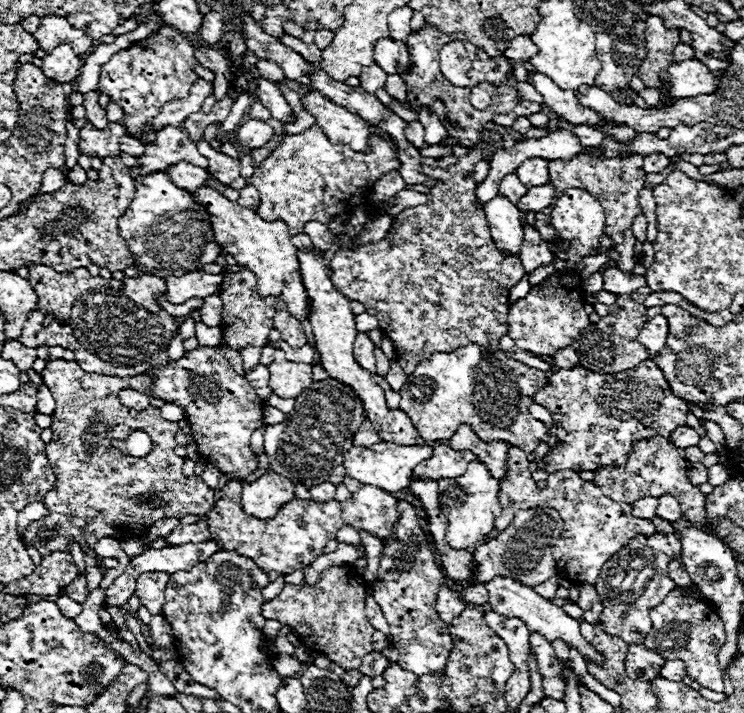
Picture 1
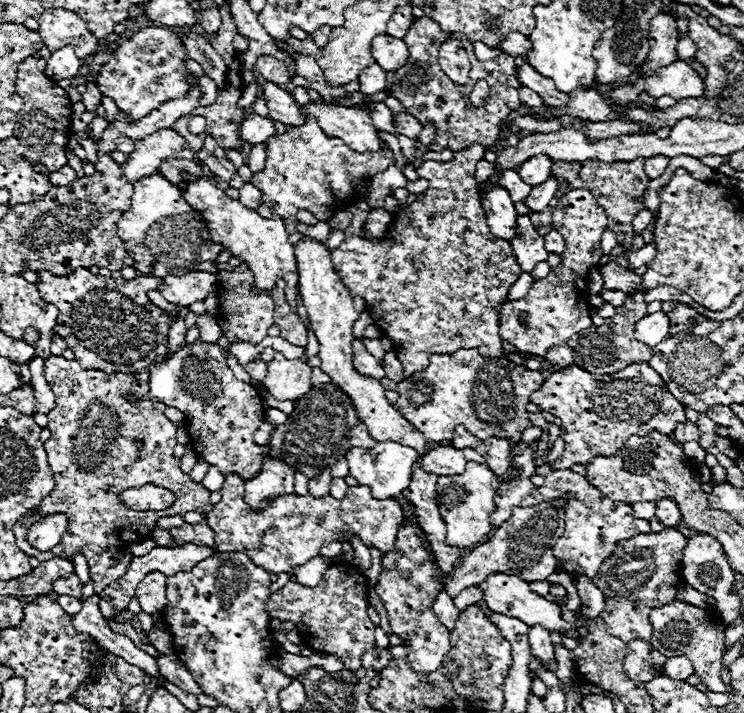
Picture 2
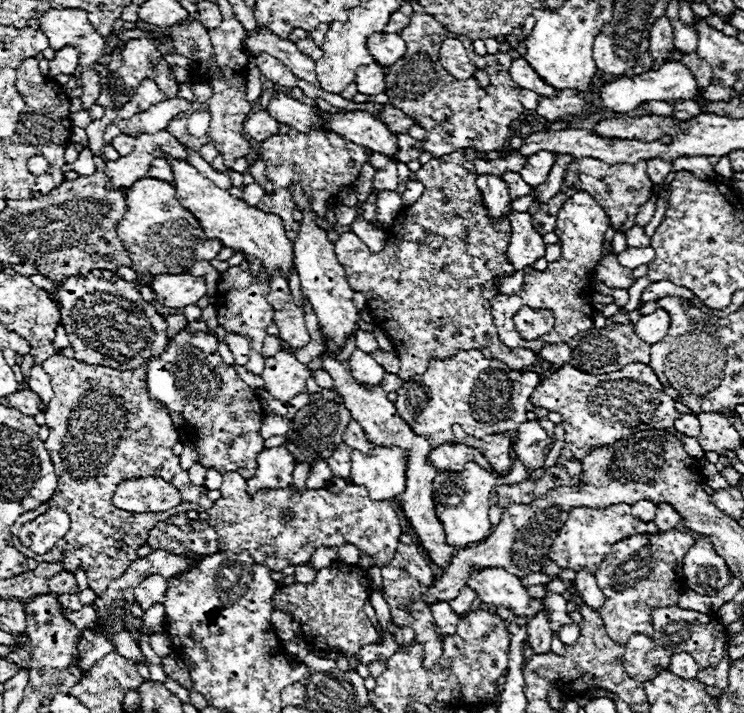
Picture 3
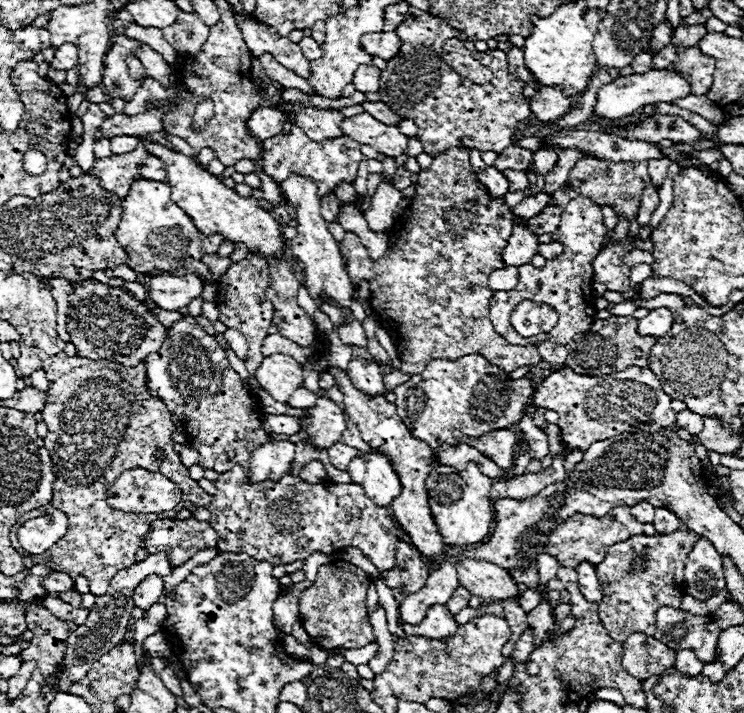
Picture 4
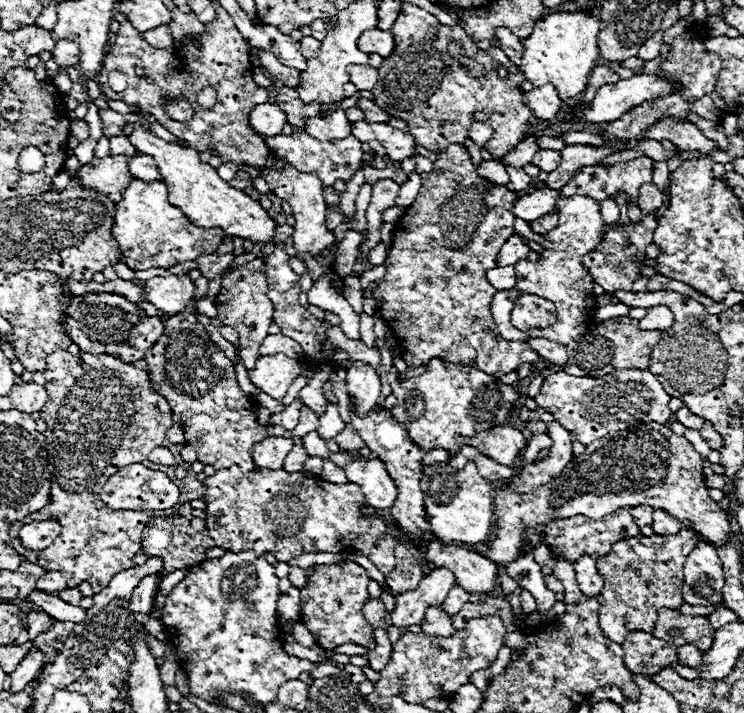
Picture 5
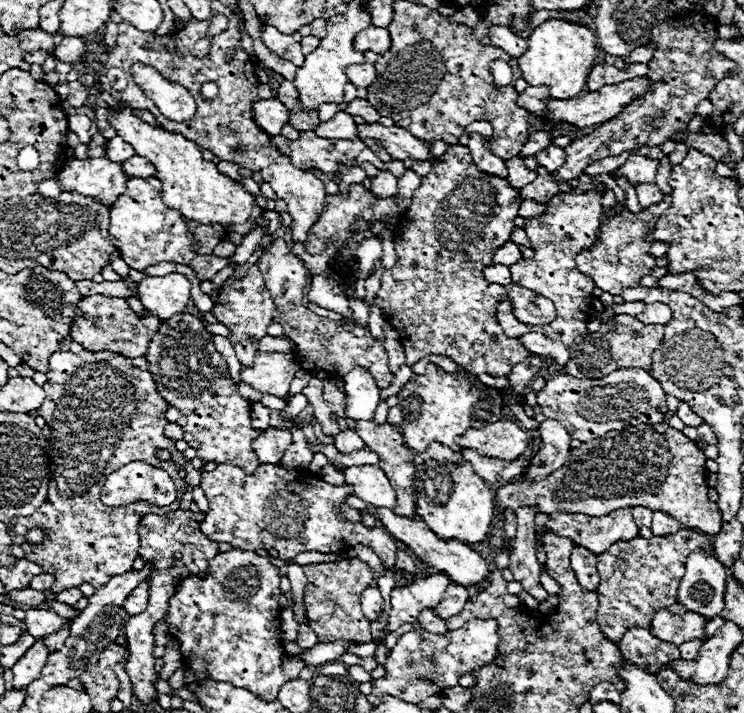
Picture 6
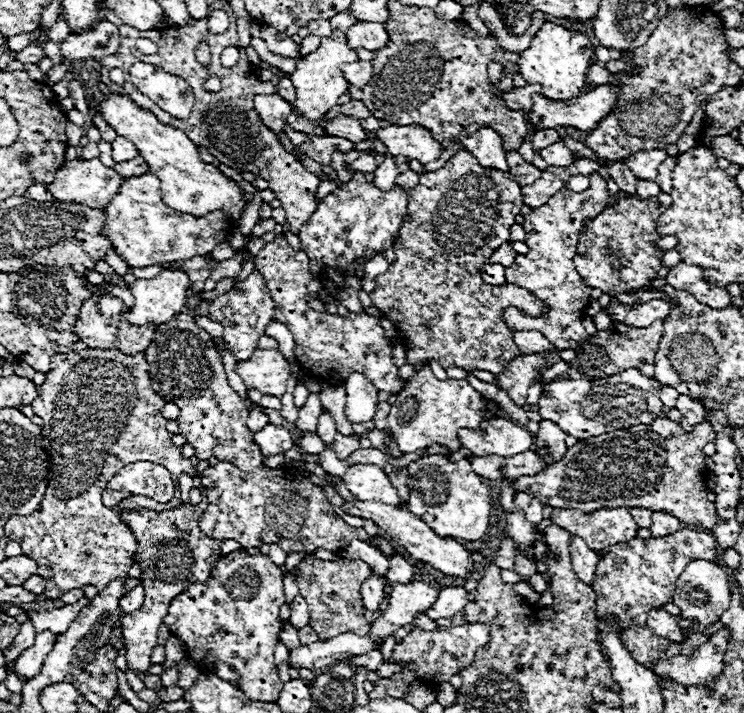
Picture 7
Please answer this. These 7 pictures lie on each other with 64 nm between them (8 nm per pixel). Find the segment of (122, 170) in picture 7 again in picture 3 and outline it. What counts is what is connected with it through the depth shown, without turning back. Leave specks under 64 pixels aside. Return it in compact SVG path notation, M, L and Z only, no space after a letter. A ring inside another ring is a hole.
M164 158L152 160L150 170L148 170L148 176L150 176L150 178L164 180L164 182L172 182L172 170L170 170L170 164L168 164Z

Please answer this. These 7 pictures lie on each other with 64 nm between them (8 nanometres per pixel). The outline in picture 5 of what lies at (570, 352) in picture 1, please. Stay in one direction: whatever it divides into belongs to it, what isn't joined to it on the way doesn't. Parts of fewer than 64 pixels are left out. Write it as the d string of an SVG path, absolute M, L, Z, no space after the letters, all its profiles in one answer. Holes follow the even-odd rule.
M530 338L530 340L528 340L528 346L530 346L532 350L536 350L542 358L546 358L550 364L564 366L566 360L568 360L566 346L564 346L564 344L556 344L556 342L546 340L546 338Z

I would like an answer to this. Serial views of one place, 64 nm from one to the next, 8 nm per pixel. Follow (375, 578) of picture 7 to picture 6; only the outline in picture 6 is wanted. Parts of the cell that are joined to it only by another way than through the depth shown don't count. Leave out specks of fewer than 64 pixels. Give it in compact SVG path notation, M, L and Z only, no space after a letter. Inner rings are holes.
M366 586L364 594L362 594L362 610L368 616L368 620L376 620L376 614L382 612L382 594L378 588Z

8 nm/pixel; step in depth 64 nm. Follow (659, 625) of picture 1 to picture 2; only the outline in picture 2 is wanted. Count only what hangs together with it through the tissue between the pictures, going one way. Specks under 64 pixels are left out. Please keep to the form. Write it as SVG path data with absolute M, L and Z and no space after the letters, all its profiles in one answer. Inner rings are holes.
M674 600L672 604L666 604L662 608L654 608L650 612L650 622L654 626L654 640L650 640L650 644L654 648L660 648L660 652L664 652L664 656L672 658L672 656L688 656L694 664L694 674L704 678L704 684L712 690L712 692L726 692L726 686L720 680L720 668L722 668L722 656L724 656L724 622L716 622L718 618L712 616L710 610L704 608L696 608L692 604L686 602L678 602ZM670 622L686 622L692 626L692 632L662 632L664 626L668 626Z

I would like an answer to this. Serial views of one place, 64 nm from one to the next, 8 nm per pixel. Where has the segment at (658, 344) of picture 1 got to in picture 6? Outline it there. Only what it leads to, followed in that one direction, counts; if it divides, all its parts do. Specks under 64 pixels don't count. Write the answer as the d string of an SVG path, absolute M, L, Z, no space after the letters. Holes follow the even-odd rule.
M652 302L646 304L644 312L640 312L636 318L644 324L668 324L668 320L672 318L672 310L662 302Z

